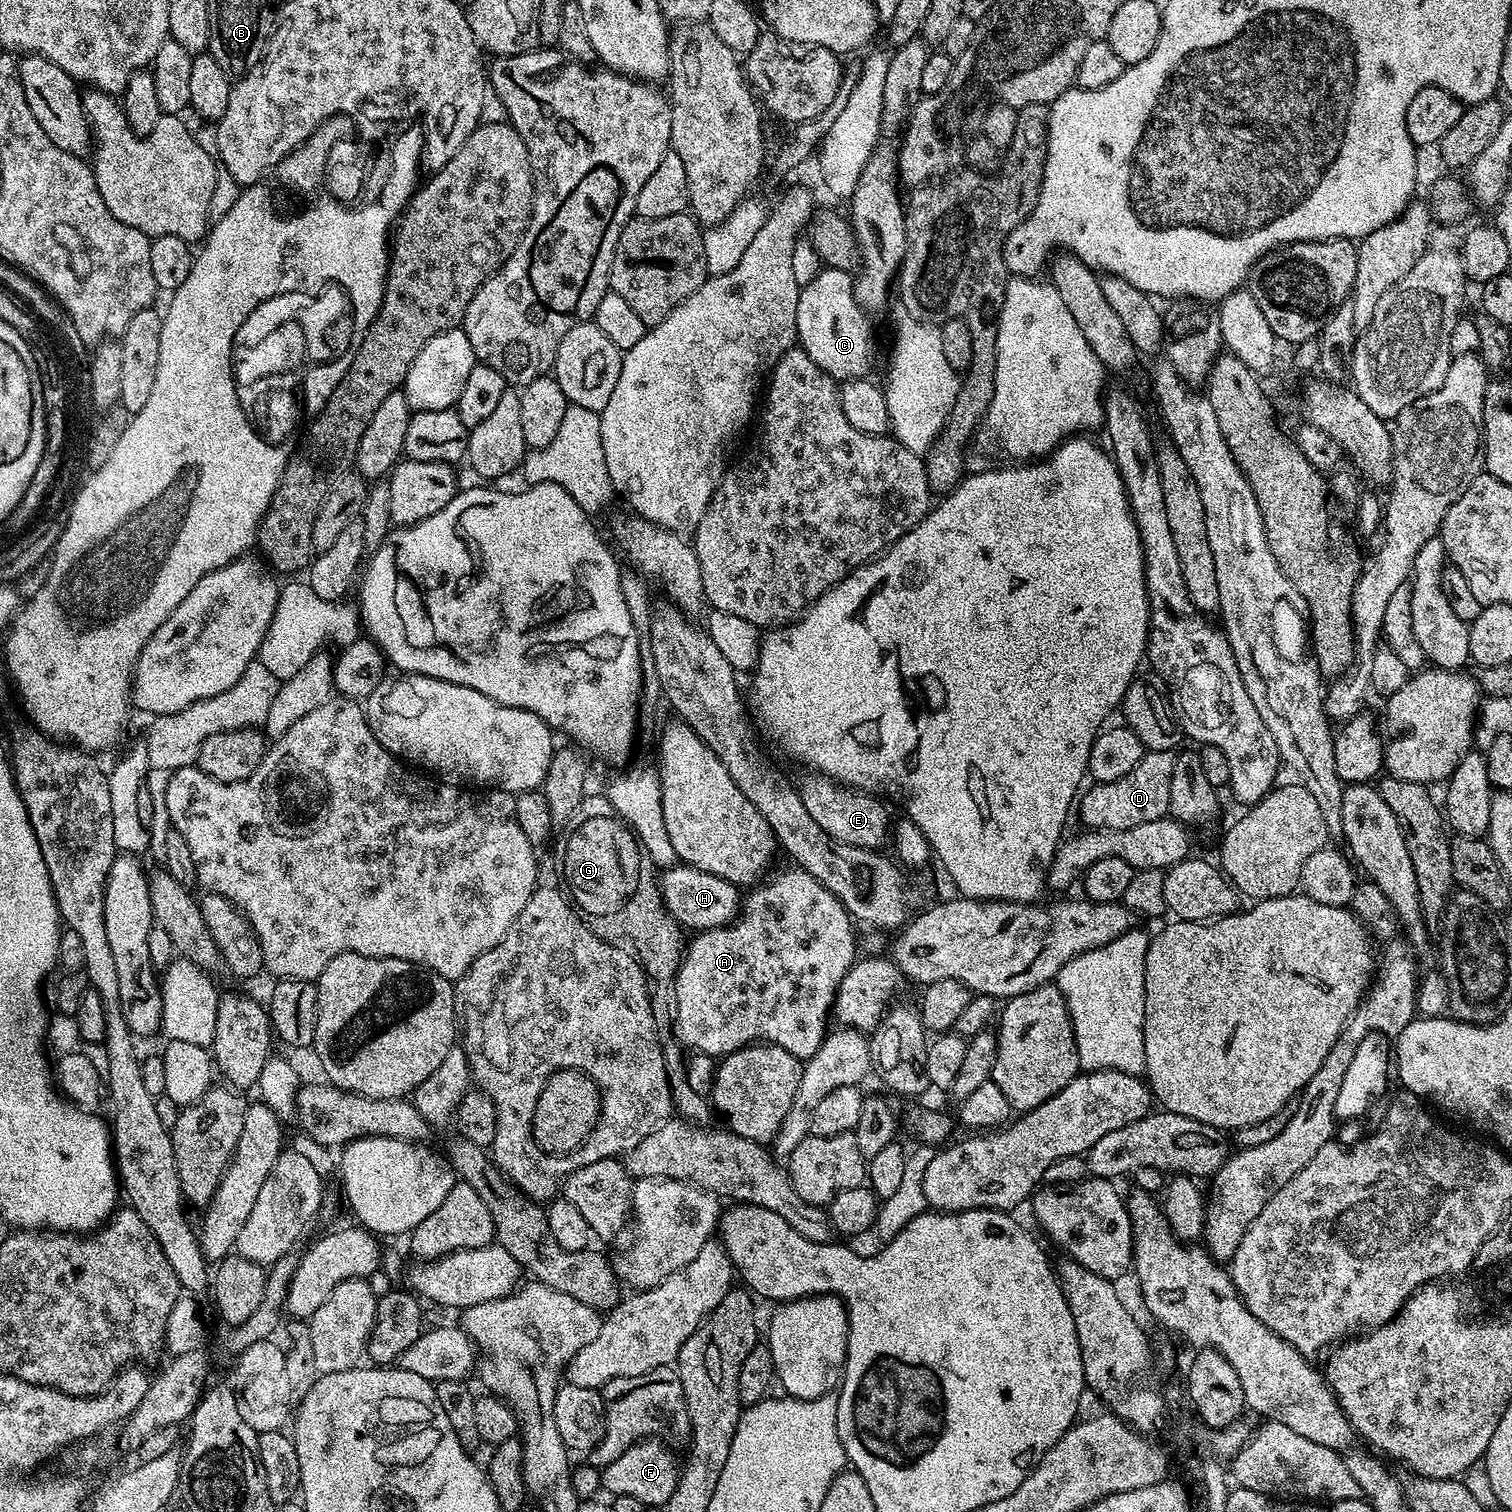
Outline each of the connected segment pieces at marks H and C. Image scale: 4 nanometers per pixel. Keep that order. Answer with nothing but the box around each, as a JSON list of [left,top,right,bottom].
[[659,864,742,931],[796,266,876,382]]

